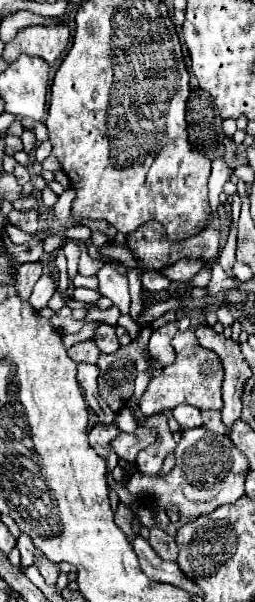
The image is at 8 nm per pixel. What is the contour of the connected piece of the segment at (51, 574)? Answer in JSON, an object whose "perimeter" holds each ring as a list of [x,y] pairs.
{"perimeter":[[[37,550],[37,556],[35,556],[35,566],[39,568],[41,576],[45,578],[45,582],[47,582],[49,586],[53,586],[53,584],[57,582],[57,576],[59,576],[57,566],[55,566],[53,562],[49,562],[49,560],[39,552],[39,550]]]}

